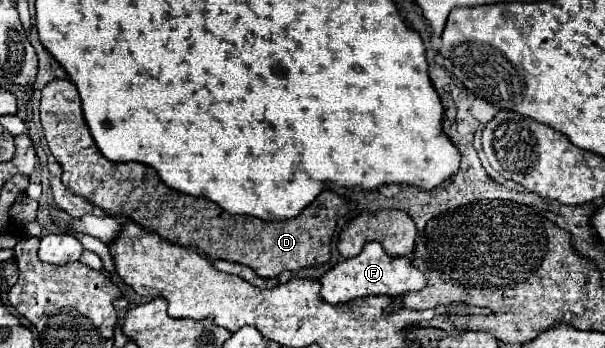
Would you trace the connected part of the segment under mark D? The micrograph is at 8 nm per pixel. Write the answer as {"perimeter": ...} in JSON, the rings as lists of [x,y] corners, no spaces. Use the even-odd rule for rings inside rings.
{"perimeter":[[[51,80],[41,90],[41,126],[51,154],[63,168],[63,184],[107,214],[131,218],[143,230],[159,234],[163,240],[197,248],[211,260],[245,264],[263,278],[275,278],[285,270],[295,272],[305,266],[325,264],[331,258],[329,246],[337,218],[345,214],[345,200],[331,190],[321,192],[317,200],[293,220],[267,222],[253,216],[233,216],[207,198],[187,196],[165,186],[151,166],[107,160],[89,132],[79,92],[69,80]]]}

